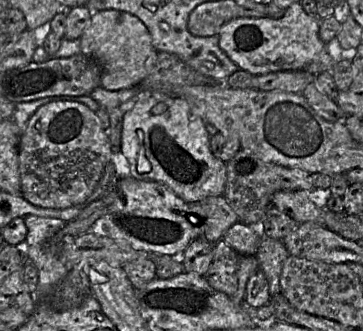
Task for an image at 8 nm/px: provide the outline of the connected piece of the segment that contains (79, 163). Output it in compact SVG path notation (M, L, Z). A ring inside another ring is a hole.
M73 101L44 104L32 114L20 136L20 193L31 204L43 208L81 204L97 187L112 152L100 119L86 105Z

